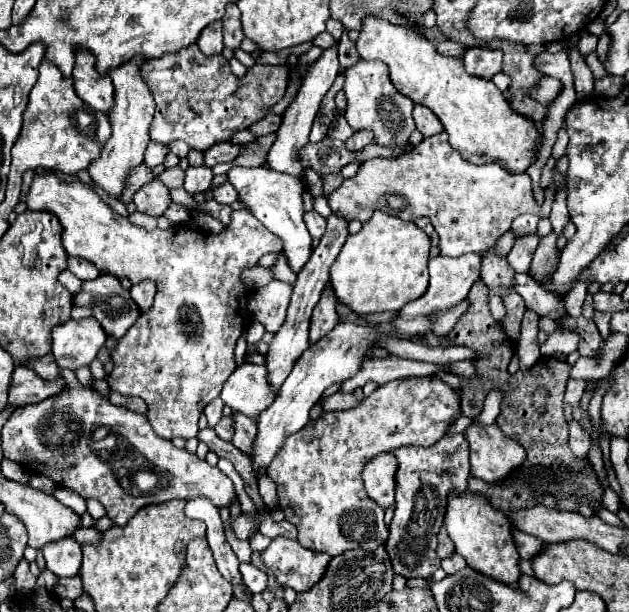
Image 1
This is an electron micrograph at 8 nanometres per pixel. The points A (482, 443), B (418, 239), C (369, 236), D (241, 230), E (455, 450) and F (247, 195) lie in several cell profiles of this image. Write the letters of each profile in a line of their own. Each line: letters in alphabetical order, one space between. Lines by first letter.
A
B C
D
E
F

